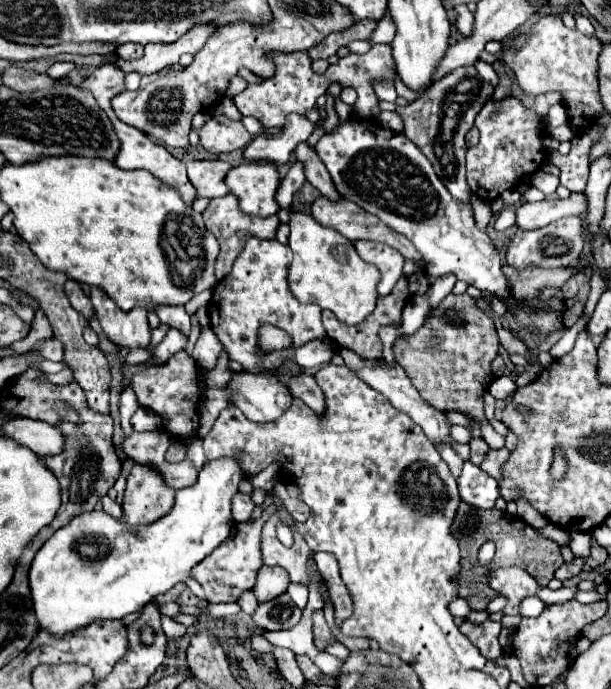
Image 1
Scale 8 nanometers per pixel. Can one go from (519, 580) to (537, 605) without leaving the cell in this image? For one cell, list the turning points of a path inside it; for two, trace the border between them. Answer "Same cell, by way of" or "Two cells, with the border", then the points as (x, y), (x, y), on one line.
Two cells, with the border (518, 615), (518, 607), (520, 606), (520, 603), (525, 598), (528, 598), (529, 596), (536, 594)

